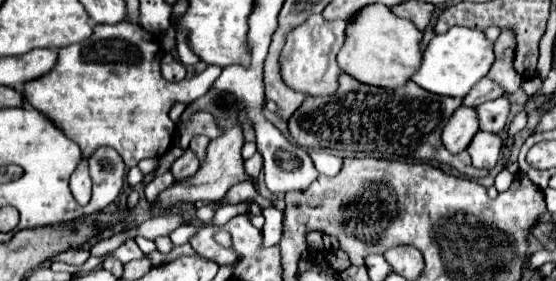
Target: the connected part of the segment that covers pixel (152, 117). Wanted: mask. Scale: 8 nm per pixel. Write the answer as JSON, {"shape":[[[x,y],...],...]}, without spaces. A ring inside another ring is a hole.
{"shape":[[[127,22],[95,24],[89,40],[71,44],[69,48],[59,50],[57,68],[53,68],[53,72],[47,72],[45,76],[41,76],[41,80],[33,80],[23,86],[25,104],[29,104],[31,108],[35,108],[43,116],[47,116],[65,136],[73,138],[83,152],[83,162],[81,162],[79,170],[75,170],[71,176],[71,192],[79,204],[87,204],[91,198],[89,156],[99,146],[115,148],[127,168],[137,166],[143,158],[163,156],[171,148],[173,134],[175,134],[175,122],[169,118],[169,108],[175,102],[189,104],[195,98],[199,98],[201,94],[207,94],[207,90],[215,82],[215,78],[221,74],[219,66],[207,66],[205,72],[201,72],[199,76],[173,84],[161,76],[161,70],[159,70],[161,56],[163,56],[161,42],[141,26],[133,26]]]}

